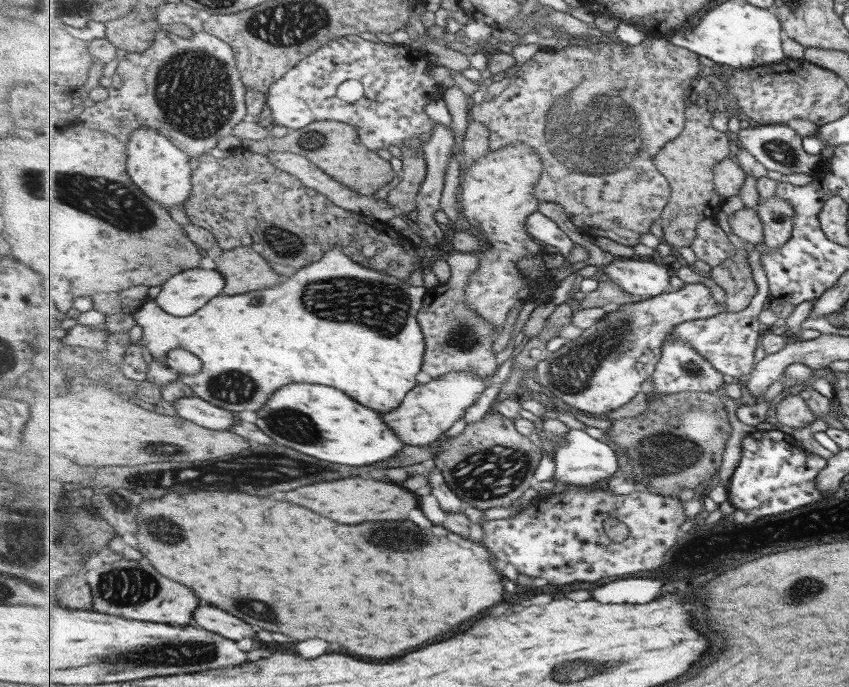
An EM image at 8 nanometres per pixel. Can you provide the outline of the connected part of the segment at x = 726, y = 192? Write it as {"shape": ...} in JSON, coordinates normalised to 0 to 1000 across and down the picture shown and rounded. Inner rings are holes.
{"shape":[[[860,227],[847,236],[841,247],[841,266],[850,291],[861,285],[872,285],[880,262],[880,252],[868,233]]]}

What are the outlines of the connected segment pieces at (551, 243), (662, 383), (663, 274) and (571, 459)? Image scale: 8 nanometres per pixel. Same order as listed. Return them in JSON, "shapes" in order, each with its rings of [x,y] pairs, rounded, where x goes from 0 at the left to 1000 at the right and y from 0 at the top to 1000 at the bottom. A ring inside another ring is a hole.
{"shapes":[[[[635,307],[621,316],[621,338],[633,346],[633,351],[643,354],[649,362],[658,365],[663,378],[668,378],[668,371],[676,358],[675,348],[656,323]]],[[[790,492],[781,504],[776,530],[769,547],[767,547],[771,568],[762,578],[764,585],[771,585],[784,574],[826,571],[845,575],[850,572],[854,559],[852,546],[854,544],[847,541],[833,521],[828,521],[814,501],[807,501],[802,492]]],[[[727,376],[722,377],[717,386],[708,389],[710,402],[715,399],[720,409],[731,415],[739,425],[756,432],[773,432],[783,426],[790,416],[789,393],[779,387],[777,381],[769,378],[754,380],[751,376]]],[[[673,624],[669,629],[665,642],[653,658],[653,670],[655,671],[655,693],[654,699],[650,700],[653,705],[661,700],[661,703],[688,707],[703,702],[703,699],[717,699],[717,696],[728,690],[731,677],[720,648],[698,638],[687,626]]]]}

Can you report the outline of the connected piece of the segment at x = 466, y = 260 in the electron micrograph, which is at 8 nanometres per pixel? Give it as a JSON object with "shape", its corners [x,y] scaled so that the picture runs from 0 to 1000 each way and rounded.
{"shape":[[[537,367],[527,381],[531,390],[531,403],[525,412],[504,421],[498,448],[492,457],[492,470],[498,476],[503,496],[502,531],[498,539],[510,552],[538,540],[552,540],[567,549],[578,546],[588,536],[588,521],[581,509],[585,479],[578,467],[574,469],[569,459],[550,444],[550,416],[555,399],[567,390],[567,380],[557,367]]]}

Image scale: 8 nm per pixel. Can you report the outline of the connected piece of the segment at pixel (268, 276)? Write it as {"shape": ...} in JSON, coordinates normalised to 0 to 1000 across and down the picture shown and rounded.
{"shape":[[[299,360],[261,365],[258,376],[253,386],[267,408],[264,428],[289,428],[329,413],[329,399]]]}

